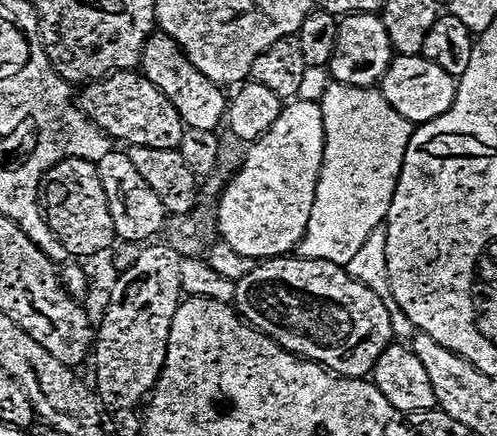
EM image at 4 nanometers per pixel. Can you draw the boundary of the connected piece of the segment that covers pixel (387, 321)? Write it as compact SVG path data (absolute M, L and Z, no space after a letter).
M282 256L267 258L254 265L247 276L236 279L235 309L249 325L275 340L287 352L326 366L342 378L365 378L372 375L373 365L394 341L391 316L384 300L366 284L353 279L346 267L327 260Z

